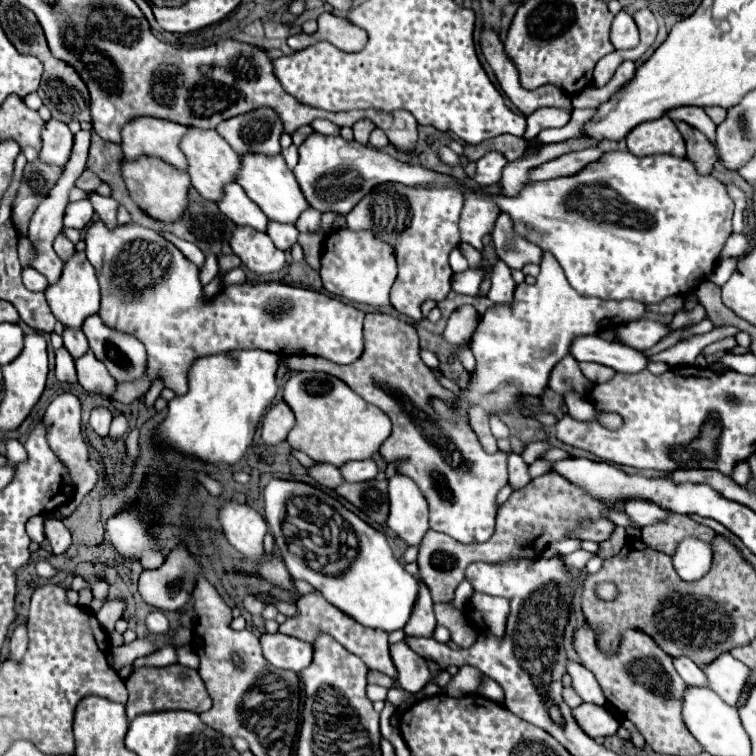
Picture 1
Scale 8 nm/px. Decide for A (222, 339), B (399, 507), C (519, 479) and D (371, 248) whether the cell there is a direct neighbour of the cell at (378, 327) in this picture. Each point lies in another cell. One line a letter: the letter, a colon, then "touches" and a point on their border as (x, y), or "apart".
A: touches (329, 359)
B: touches (419, 491)
C: touches (507, 468)
D: touches (379, 310)

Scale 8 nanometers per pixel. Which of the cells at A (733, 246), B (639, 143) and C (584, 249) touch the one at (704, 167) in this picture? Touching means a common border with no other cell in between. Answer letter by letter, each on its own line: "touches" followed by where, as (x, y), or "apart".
A: apart
B: touches (683, 138)
C: touches (695, 168)

